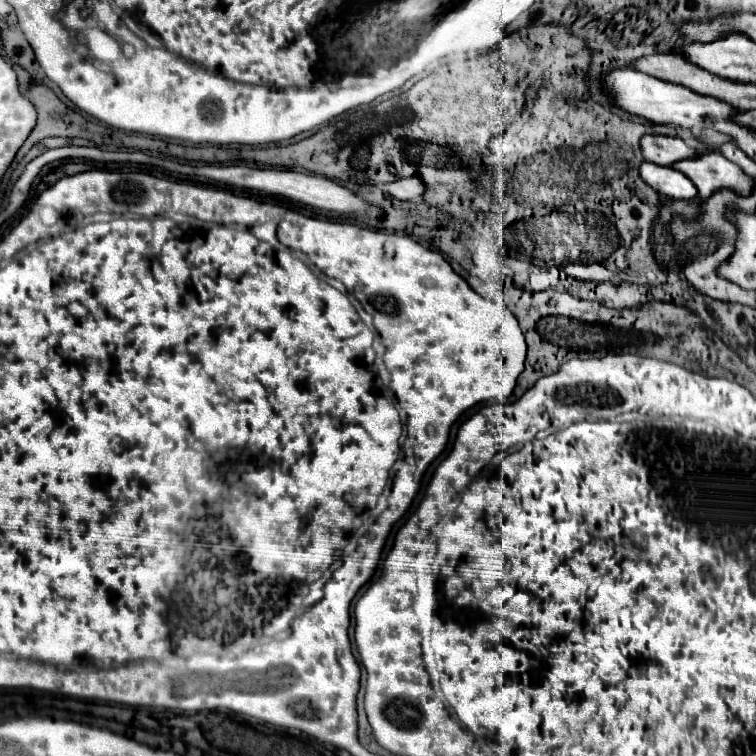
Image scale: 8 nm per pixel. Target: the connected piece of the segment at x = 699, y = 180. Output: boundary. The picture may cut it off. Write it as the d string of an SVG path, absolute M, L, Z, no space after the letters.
M704 150L694 160L678 160L672 168L684 172L684 176L696 184L700 198L708 198L720 186L734 188L740 196L752 192L752 180L736 164L714 150Z

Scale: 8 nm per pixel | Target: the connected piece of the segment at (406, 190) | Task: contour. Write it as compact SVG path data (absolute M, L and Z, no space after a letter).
M414 176L414 178L402 178L396 182L388 182L384 190L398 200L418 200L424 194L424 184Z

